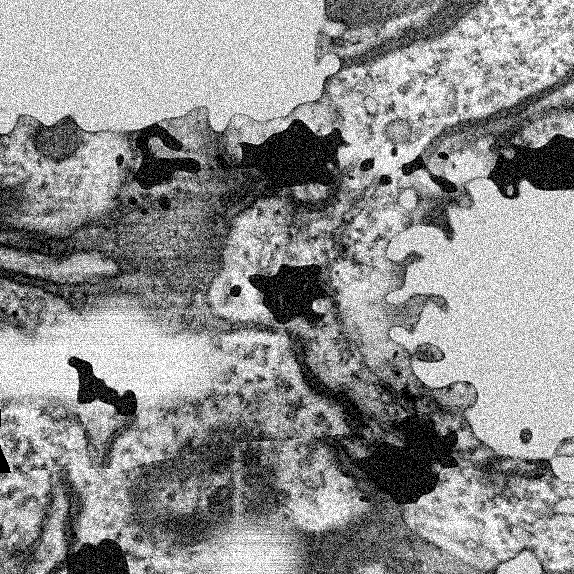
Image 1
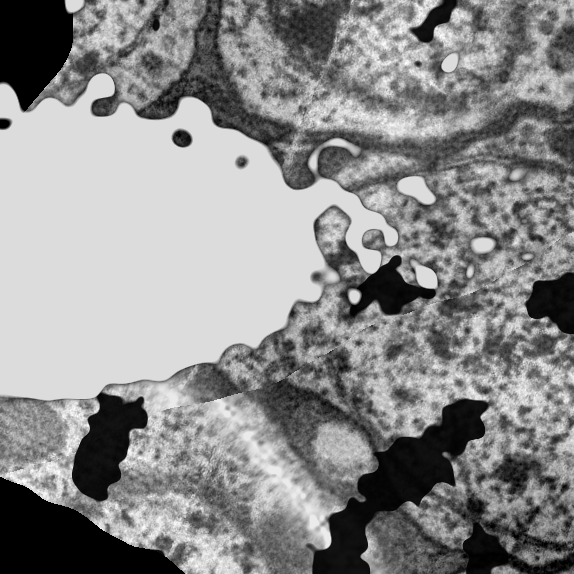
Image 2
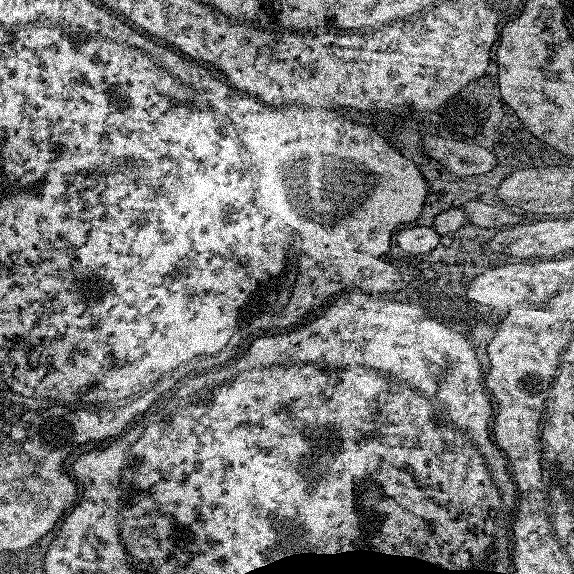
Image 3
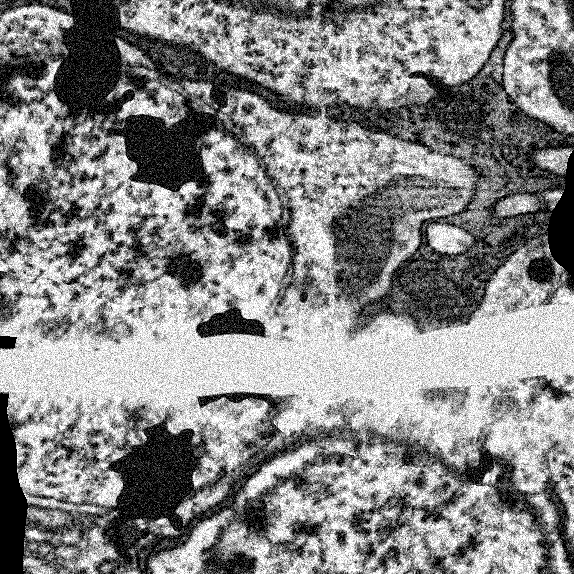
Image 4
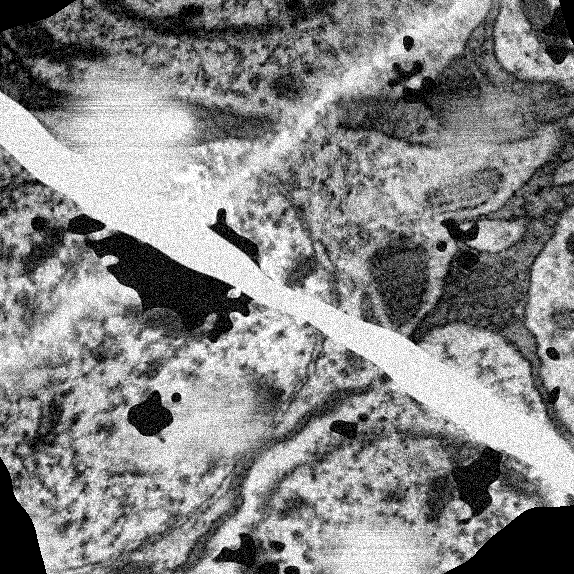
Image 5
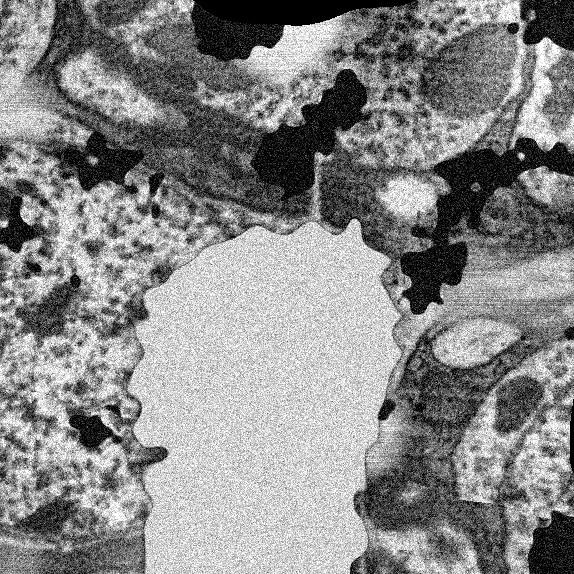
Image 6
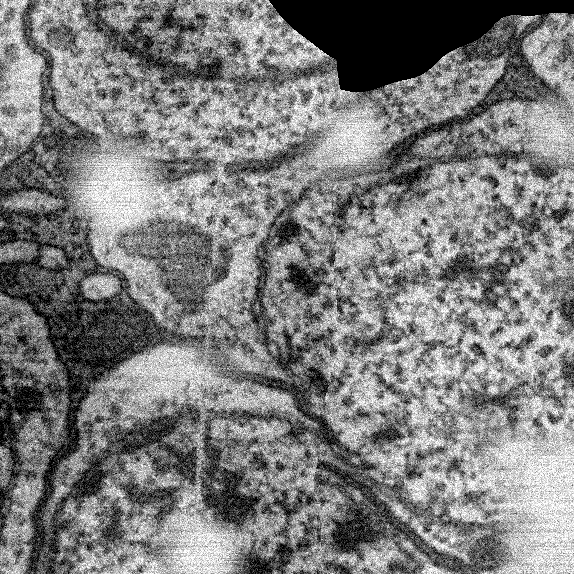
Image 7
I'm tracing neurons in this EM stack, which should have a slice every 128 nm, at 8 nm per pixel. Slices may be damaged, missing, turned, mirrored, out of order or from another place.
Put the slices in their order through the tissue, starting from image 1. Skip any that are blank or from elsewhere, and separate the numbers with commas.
1, 6, 2, 5, 4, 7, 3

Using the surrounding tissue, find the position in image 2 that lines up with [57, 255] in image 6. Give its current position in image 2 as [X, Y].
[497, 400]

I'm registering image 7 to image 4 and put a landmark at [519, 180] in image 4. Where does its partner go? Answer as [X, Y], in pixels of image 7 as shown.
[23, 225]

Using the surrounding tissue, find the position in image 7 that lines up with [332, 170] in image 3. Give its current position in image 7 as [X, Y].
[199, 226]

